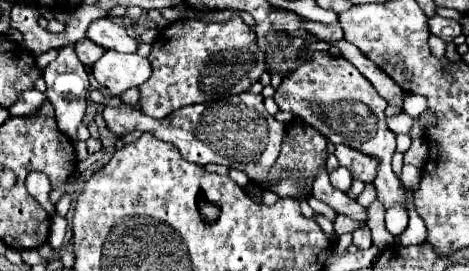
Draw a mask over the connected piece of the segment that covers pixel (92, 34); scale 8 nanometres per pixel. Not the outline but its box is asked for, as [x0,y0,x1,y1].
[86,17,158,53]

